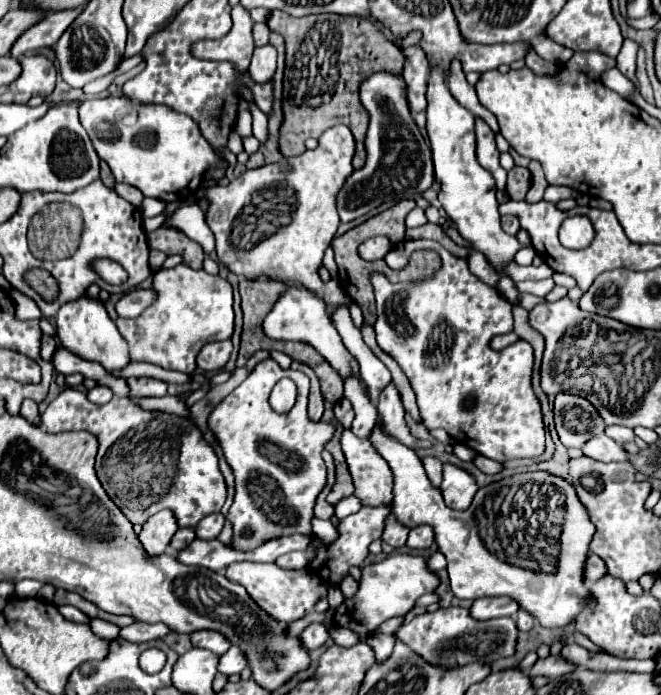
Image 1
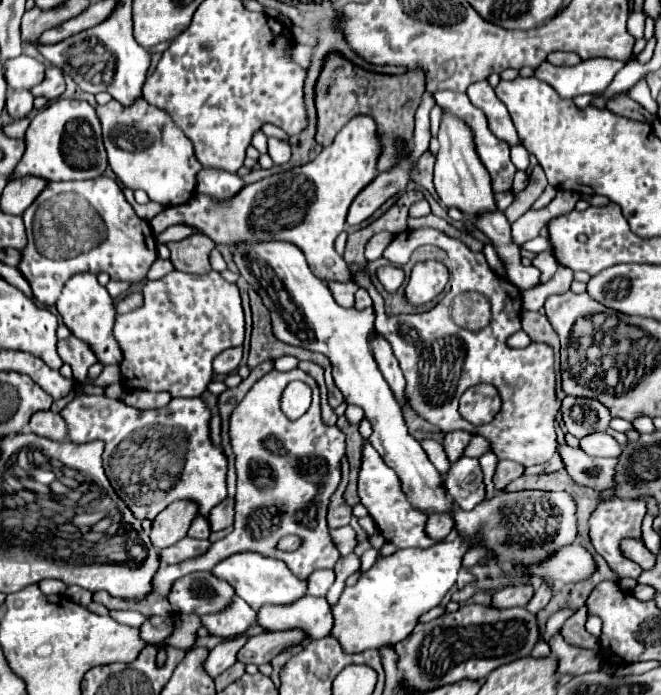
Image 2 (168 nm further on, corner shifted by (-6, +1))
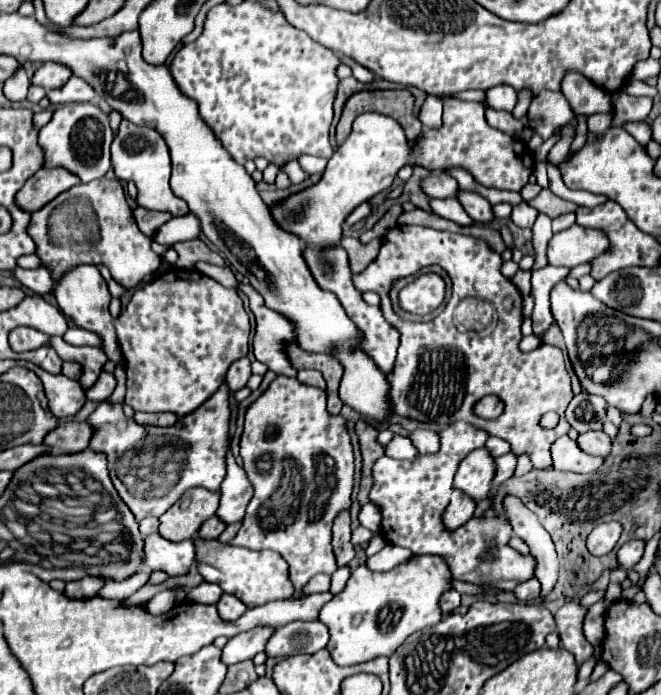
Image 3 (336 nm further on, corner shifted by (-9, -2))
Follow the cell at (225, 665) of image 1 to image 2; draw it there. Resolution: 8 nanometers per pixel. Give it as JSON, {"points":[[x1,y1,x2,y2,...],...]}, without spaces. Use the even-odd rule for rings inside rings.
{"points":[[282,630,282,632,262,632,252,636,244,648,238,652,238,660,244,664,264,664,278,656,284,648,306,642,308,636,302,630]]}

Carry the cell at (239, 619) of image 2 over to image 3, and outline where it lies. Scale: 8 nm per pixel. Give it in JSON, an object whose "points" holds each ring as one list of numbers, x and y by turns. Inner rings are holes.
{"points":[[223,593,223,597,217,603,217,611,223,621,237,621,247,611,247,607,237,597]]}

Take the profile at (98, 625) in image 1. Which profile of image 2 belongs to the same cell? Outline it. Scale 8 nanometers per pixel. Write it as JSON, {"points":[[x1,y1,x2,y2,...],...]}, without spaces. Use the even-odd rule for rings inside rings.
{"points":[[124,610,124,612,110,612,110,616,114,620,118,620,120,624,128,624,128,626,142,626,142,622,146,620,144,616,140,616,140,612,136,610]]}

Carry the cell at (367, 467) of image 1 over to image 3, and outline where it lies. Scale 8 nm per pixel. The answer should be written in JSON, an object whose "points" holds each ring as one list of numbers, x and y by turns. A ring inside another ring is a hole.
{"points":[[453,423,439,433,441,449,437,455,421,455,417,461,397,461,379,457,373,465,371,503,381,509,381,533,391,545,401,545,417,555,441,555,449,561,453,579,513,591,519,583,535,577,537,561,533,555,521,555,509,547,512,527,505,514,471,519,455,531,445,531,441,513,449,505,453,480,459,463,475,449,485,445,487,433,469,427,469,423]]}

